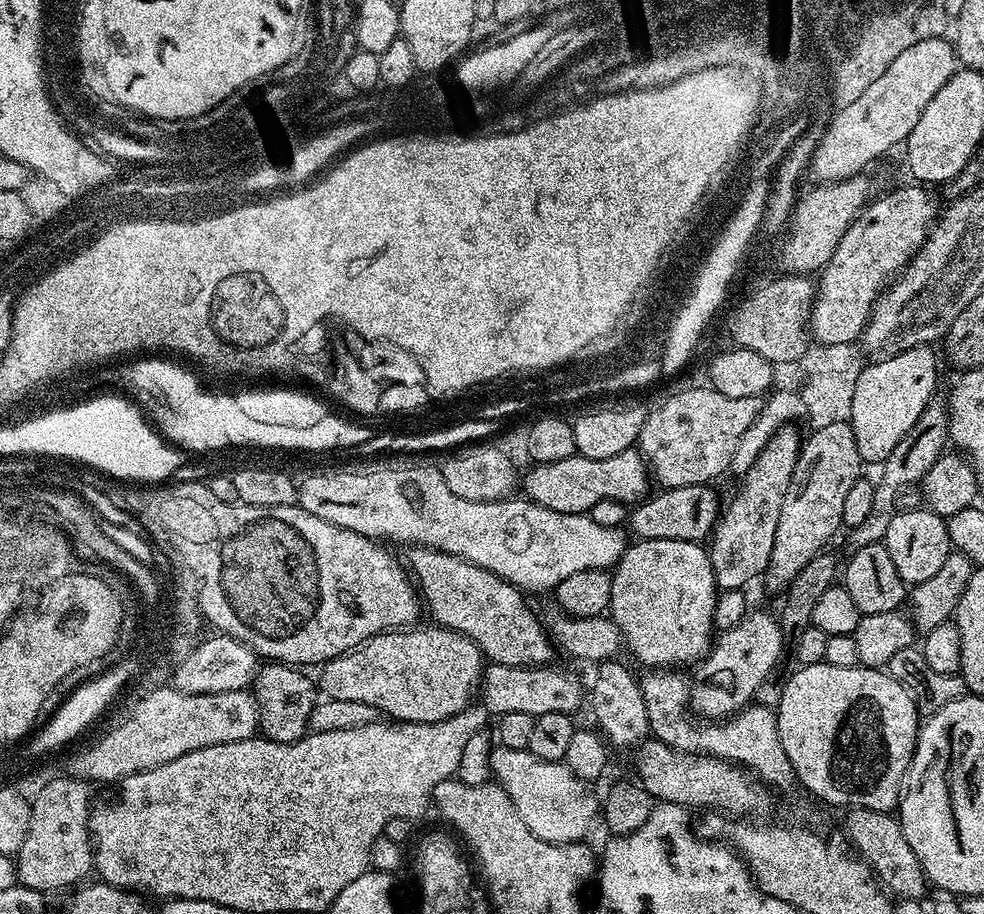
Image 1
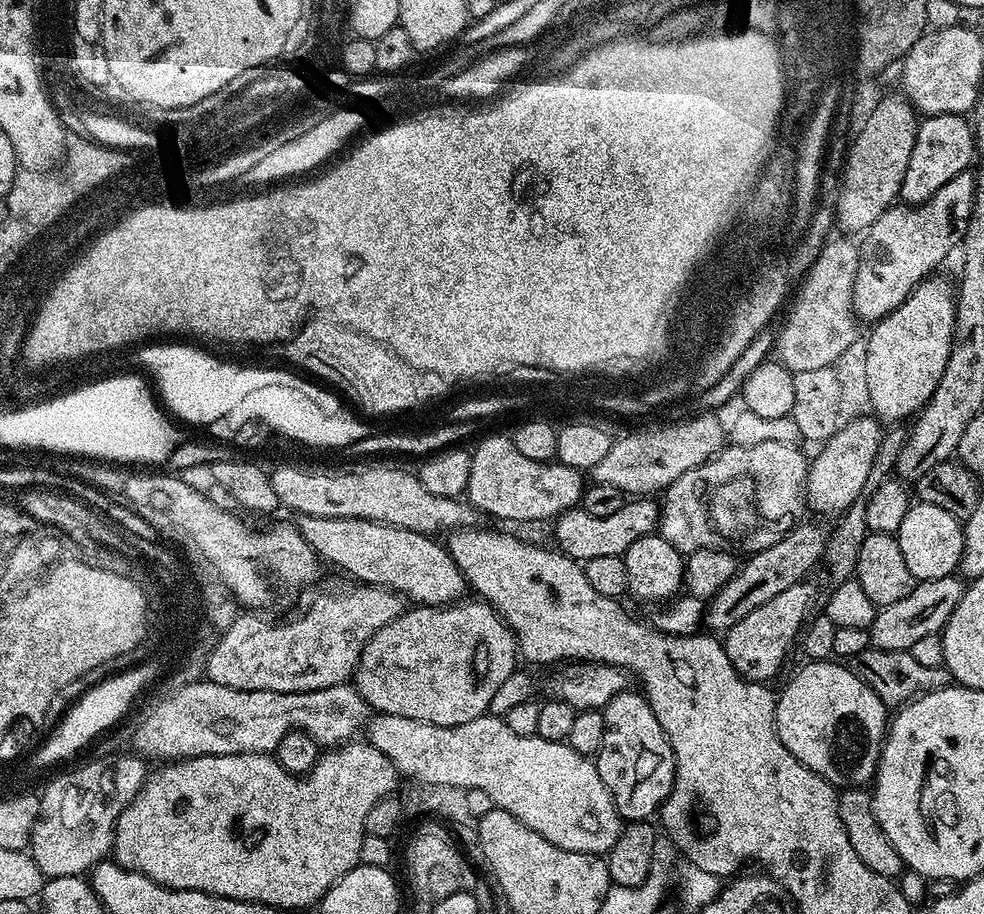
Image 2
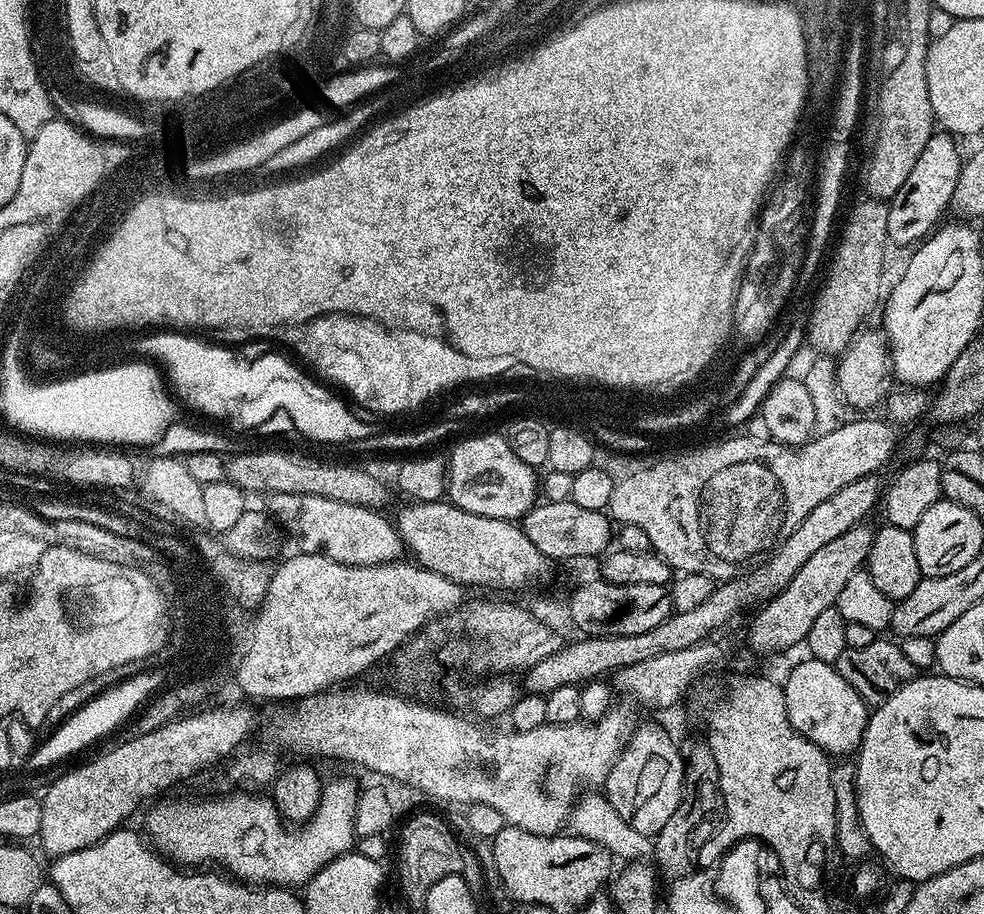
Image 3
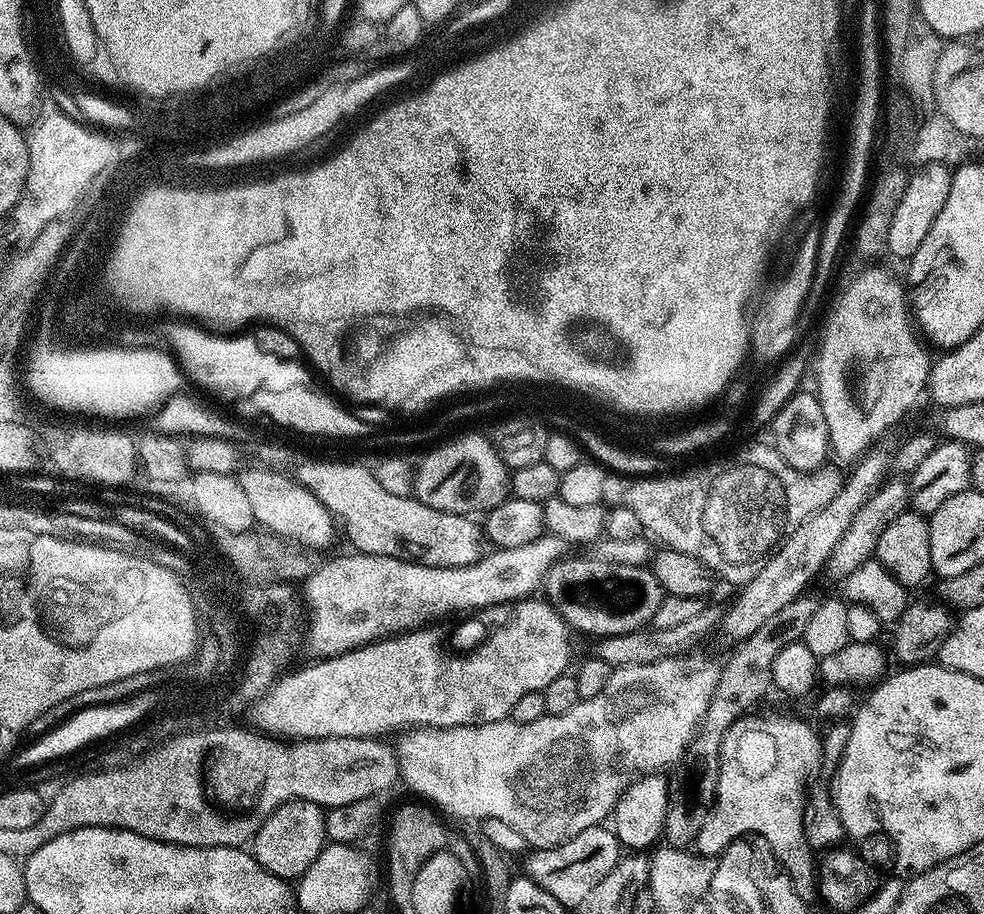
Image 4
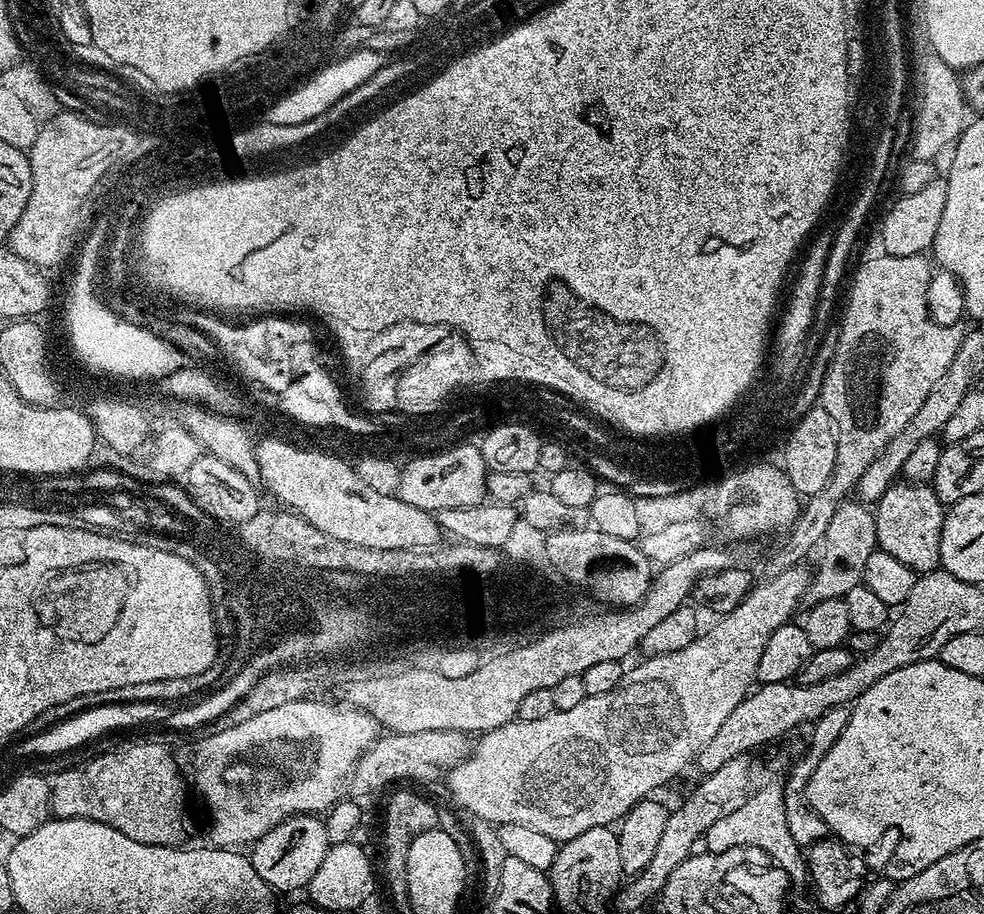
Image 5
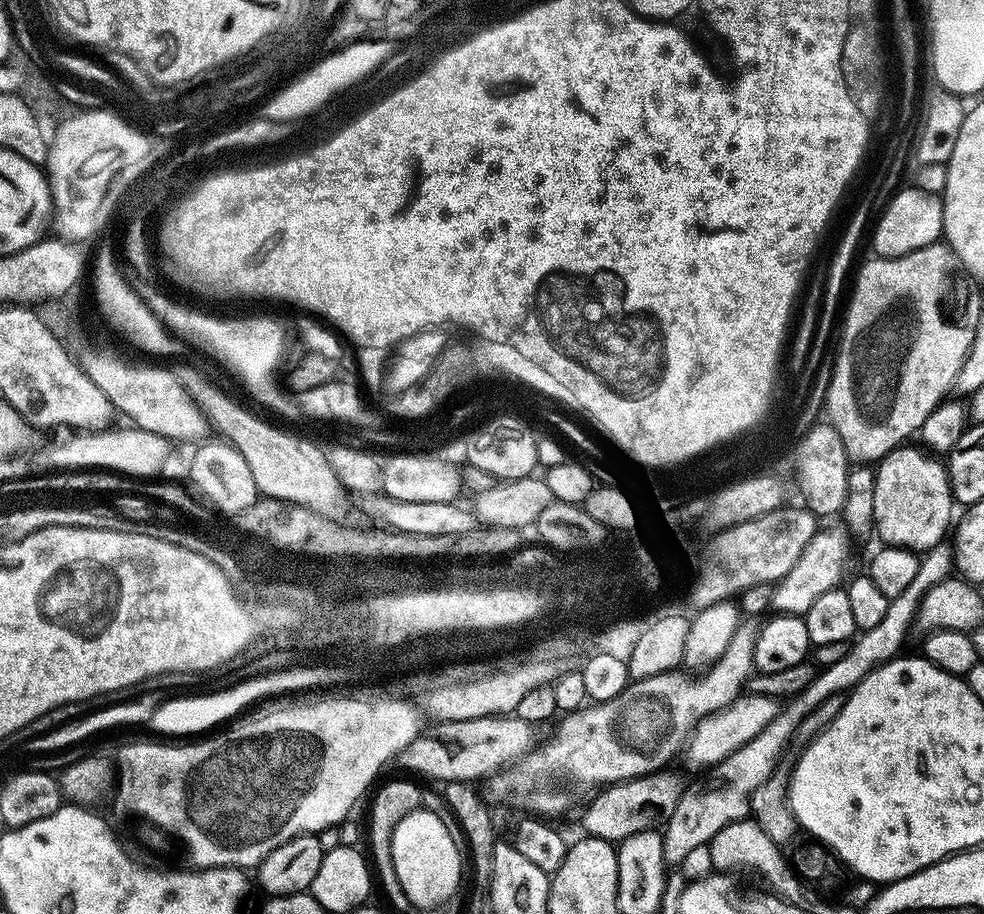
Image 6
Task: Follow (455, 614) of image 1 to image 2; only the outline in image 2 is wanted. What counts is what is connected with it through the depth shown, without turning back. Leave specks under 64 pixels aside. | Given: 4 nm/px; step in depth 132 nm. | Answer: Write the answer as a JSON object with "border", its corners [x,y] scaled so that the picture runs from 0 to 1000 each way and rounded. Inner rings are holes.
{"border":[[[305,565],[307,589],[321,603],[326,614],[342,617],[355,626],[359,636],[394,643],[420,662],[450,665],[471,658],[477,647],[472,629],[446,590],[430,582],[418,582],[395,573],[382,573],[368,567],[323,567]]]}

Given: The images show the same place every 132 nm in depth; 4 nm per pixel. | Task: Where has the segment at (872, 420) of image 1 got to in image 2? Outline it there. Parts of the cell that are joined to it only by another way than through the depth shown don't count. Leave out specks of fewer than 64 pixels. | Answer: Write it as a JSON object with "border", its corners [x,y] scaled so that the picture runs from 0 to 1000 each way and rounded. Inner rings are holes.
{"border":[[[948,300],[938,306],[926,322],[921,325],[902,346],[898,346],[885,356],[886,364],[880,368],[880,422],[883,423],[885,450],[891,461],[919,462],[930,456],[935,447],[943,441],[949,431],[949,422],[953,422],[953,414],[957,414],[957,405],[961,405],[961,396],[967,382],[970,348],[972,347],[972,325],[970,311],[958,306],[955,300]]]}

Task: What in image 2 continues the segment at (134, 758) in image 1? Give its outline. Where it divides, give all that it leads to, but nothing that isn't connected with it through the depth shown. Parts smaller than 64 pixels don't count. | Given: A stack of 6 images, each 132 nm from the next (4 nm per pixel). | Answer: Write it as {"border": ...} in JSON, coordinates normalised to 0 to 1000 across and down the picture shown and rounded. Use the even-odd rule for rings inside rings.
{"border":[[[210,742],[200,743],[198,746],[187,746],[183,754],[176,761],[171,761],[142,793],[138,796],[138,802],[134,805],[134,814],[143,828],[160,827],[163,834],[178,834],[196,827],[229,827],[230,825],[254,825],[255,823],[279,824],[280,817],[291,807],[293,801],[309,801],[316,810],[320,810],[325,816],[345,816],[351,812],[357,811],[361,801],[365,802],[369,798],[375,782],[376,775],[370,769],[369,764],[362,756],[357,747],[335,751],[327,755],[318,757],[279,757],[278,755],[238,755],[234,751],[222,751],[216,744]]]}

